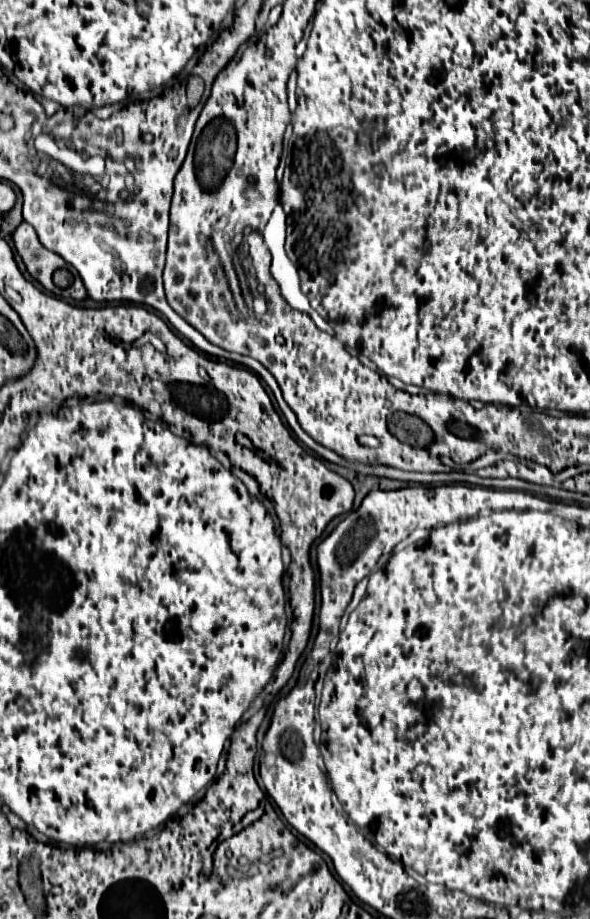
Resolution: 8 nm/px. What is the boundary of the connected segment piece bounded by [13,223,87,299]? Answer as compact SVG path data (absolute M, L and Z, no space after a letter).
M21 223L15 233L13 233L13 241L15 241L15 249L21 255L27 271L31 273L33 279L37 279L47 291L51 291L57 297L71 297L71 299L85 299L87 291L85 287L77 287L75 283L67 289L59 289L53 283L53 273L61 267L67 267L67 263L53 251L45 249L39 239L35 229L29 223Z

